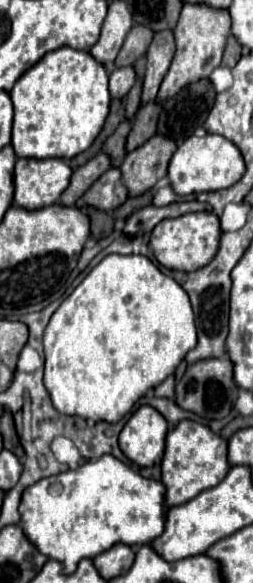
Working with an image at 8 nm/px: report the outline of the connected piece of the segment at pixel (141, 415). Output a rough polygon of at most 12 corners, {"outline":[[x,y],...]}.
{"outline":[[141,406],[119,434],[137,466],[159,464],[169,424]]}

